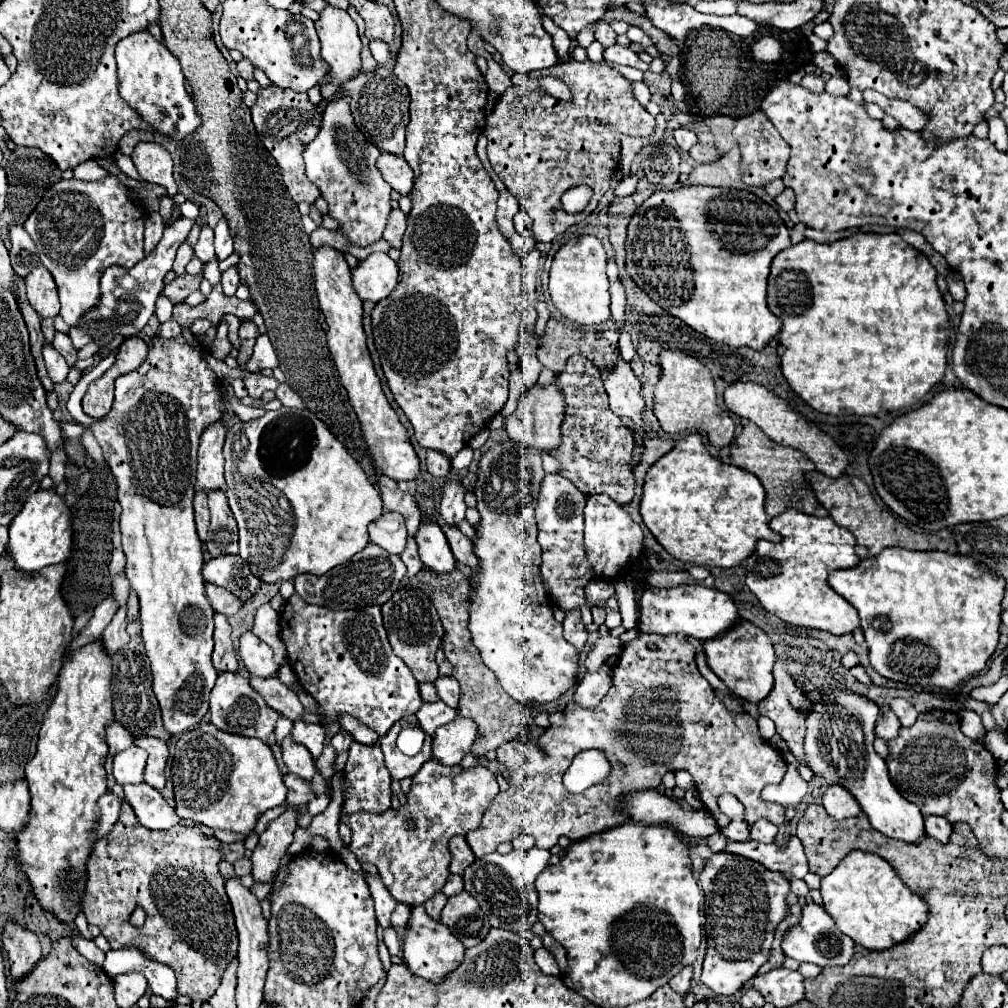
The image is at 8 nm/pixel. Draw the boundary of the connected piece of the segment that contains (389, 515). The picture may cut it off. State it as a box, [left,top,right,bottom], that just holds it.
[368,512,406,554]

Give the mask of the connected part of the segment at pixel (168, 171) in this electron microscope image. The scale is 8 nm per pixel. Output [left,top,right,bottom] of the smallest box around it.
[132,142,176,196]

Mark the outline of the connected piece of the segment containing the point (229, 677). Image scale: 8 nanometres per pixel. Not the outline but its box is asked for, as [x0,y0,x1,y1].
[210,672,280,744]

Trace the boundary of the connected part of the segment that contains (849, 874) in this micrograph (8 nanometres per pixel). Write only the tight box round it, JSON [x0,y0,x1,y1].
[820,850,928,950]

